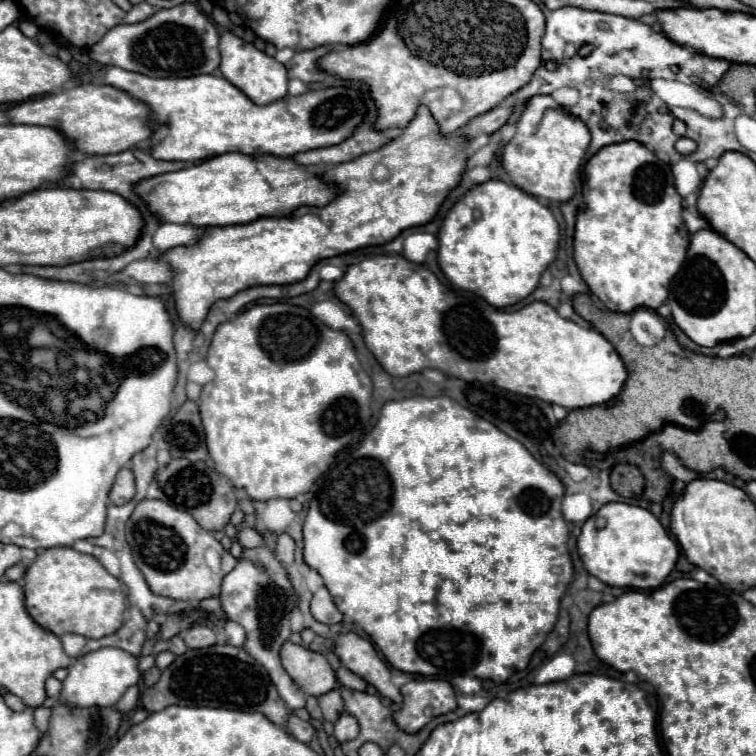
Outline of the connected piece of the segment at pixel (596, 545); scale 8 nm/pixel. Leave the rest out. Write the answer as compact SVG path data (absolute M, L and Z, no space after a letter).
M607 503L591 515L583 523L577 549L587 573L605 585L639 591L653 591L661 587L679 557L677 543L667 535L657 517L643 507L627 503Z

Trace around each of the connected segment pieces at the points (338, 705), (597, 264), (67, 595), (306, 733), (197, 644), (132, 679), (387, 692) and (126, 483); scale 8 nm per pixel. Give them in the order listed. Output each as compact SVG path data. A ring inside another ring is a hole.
M333 689L333 691L325 693L325 695L321 695L317 701L319 701L319 707L323 711L323 717L327 721L335 723L339 713L343 711L343 701L341 701L341 695L339 695L339 689Z
M623 141L599 149L583 169L583 209L575 223L575 263L591 293L597 295L607 309L631 313L637 307L657 309L667 299L667 287L679 271L689 245L689 233L683 231L681 195L675 191L669 165L655 157L637 141Z
M89 539L78 540L73 547L43 549L25 569L25 609L41 627L61 637L65 633L101 639L115 633L123 623L125 595L121 581L105 571L92 554L94 545Z
M293 713L289 715L289 721L287 721L285 729L287 729L289 735L293 735L293 737L295 737L297 741L301 741L301 743L309 743L311 737L315 735L313 725L307 723L307 721L303 721L303 719L299 719L299 717L293 715Z
M205 625L191 627L187 633L183 633L183 641L189 649L201 649L201 647L211 647L217 643L217 635L213 629Z
M103 647L93 653L87 653L83 657L77 657L73 665L69 667L69 675L63 681L61 701L65 705L73 707L91 707L91 705L117 705L121 695L139 683L139 669L137 669L137 657L125 653L123 649L115 647Z
M345 633L339 637L335 653L349 671L363 677L383 697L391 699L393 703L401 703L401 691L391 683L389 667L381 661L381 657L367 639L355 633Z
M121 469L115 477L115 483L111 487L111 493L109 493L109 501L113 505L125 505L127 501L131 501L135 495L135 479L133 479L133 473L129 469Z

